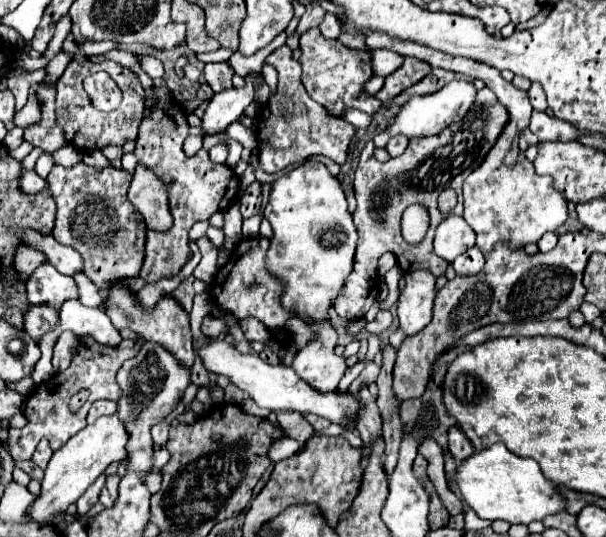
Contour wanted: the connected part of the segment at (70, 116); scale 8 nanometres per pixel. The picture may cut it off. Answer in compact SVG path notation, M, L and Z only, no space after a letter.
M76 56L72 58L72 62L68 64L66 72L58 78L58 96L56 96L56 124L64 130L64 136L66 136L66 144L72 146L72 148L106 148L106 146L124 146L130 138L136 136L138 132L138 122L142 120L142 114L144 114L144 88L138 80L138 76L130 70L130 68L124 68L120 64L116 64L114 60L104 60L100 64L96 64L96 70L106 70L114 82L118 84L118 88L122 90L124 94L124 100L122 100L122 106L118 110L112 110L112 112L98 112L98 108L92 104L92 100L88 98L86 90L82 90L82 84L80 88L76 88L76 74L82 72L82 76L86 76L88 72L92 70L92 64L86 60L86 56Z

